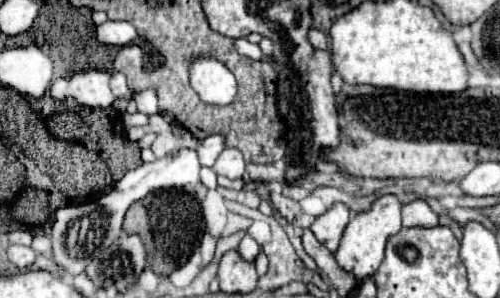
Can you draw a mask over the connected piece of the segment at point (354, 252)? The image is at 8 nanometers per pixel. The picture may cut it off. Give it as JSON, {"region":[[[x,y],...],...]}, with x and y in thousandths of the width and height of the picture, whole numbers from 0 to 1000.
{"region":[[[760,654],[752,674],[744,674],[744,688],[732,708],[720,708],[704,728],[704,742],[692,755],[680,829],[672,842],[672,876],[680,883],[680,896],[688,896],[692,909],[704,909],[716,936],[732,930],[732,923],[748,923],[748,909],[760,896],[764,869],[768,869],[768,822],[772,802],[788,782],[800,775],[804,742],[800,742],[800,674],[792,668],[792,654]]]}

